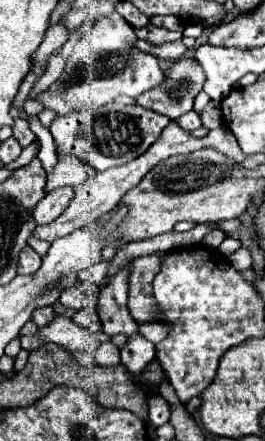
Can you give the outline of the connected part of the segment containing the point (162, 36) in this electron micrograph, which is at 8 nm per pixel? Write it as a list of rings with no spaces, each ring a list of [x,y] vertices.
[[[156,26],[140,28],[140,30],[136,30],[136,36],[140,40],[146,40],[146,42],[154,44],[154,46],[162,46],[162,44],[170,44],[170,42],[182,40],[182,32],[168,32],[168,30],[156,28]]]

